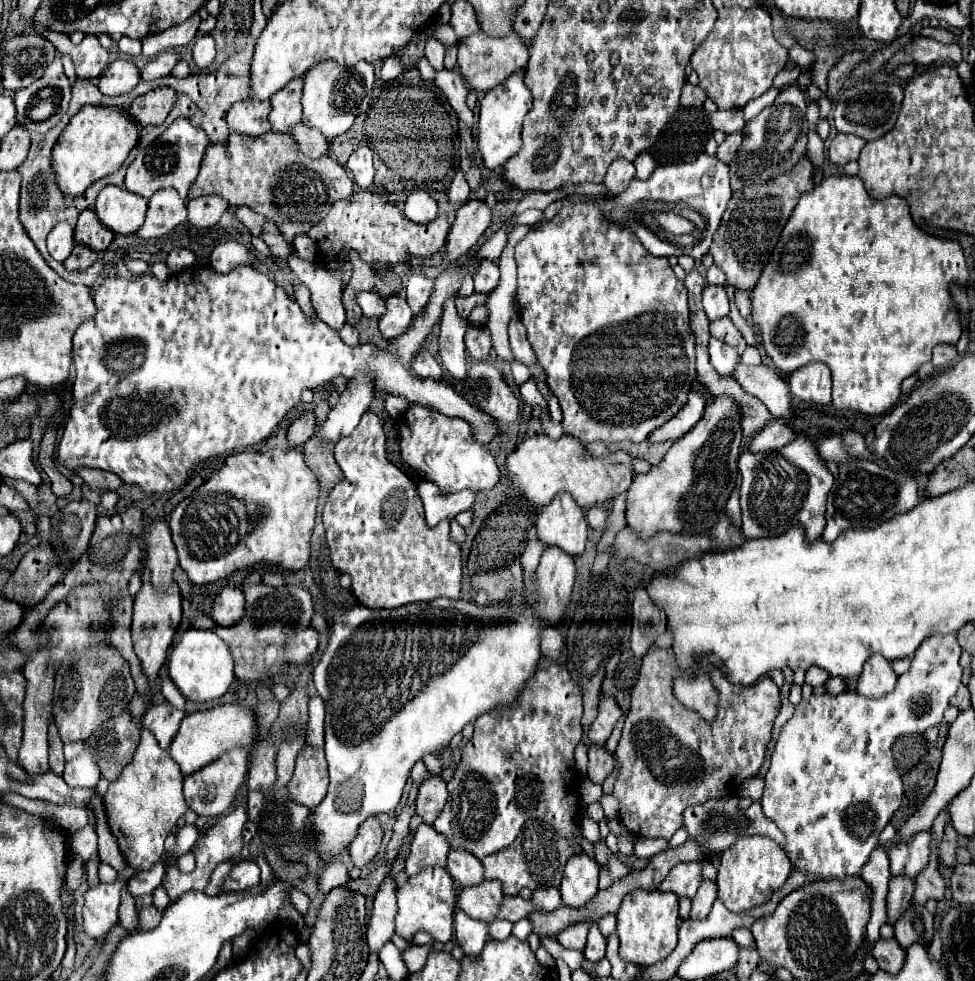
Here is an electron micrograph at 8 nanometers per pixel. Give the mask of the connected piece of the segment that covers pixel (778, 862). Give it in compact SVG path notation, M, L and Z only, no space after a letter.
M743 836L731 848L721 852L721 866L717 872L719 898L731 912L751 910L751 906L763 904L775 890L779 890L789 878L793 866L779 844L765 836Z

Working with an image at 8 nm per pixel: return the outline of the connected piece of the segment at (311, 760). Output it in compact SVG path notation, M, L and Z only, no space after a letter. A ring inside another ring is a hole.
M307 747L297 756L295 774L287 784L291 798L309 808L317 808L327 796L329 776L323 749Z

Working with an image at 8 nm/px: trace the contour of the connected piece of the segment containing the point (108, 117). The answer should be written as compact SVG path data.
M113 106L81 108L79 114L69 120L53 150L53 166L63 194L79 196L99 178L117 172L131 148L137 144L139 130L141 128L137 126L137 120L127 110Z

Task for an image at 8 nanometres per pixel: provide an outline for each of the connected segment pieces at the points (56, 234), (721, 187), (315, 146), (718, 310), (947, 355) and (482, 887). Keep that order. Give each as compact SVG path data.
M57 222L53 226L53 230L51 230L51 234L47 236L47 250L49 250L49 254L55 260L63 262L71 254L73 246L75 246L75 236L73 236L71 224L69 222Z
M699 154L691 164L659 166L649 180L633 178L623 194L599 194L593 204L603 212L609 224L621 226L637 236L653 256L693 256L701 260L711 246L711 238L721 222L731 198L729 166L717 156Z
M299 122L291 128L291 136L295 138L295 142L301 146L301 152L309 158L319 158L323 154L327 154L327 138L311 128L307 122Z
M711 284L705 286L705 290L703 290L703 308L705 308L707 318L711 322L729 316L729 300L727 300L727 294L725 294L723 286L711 286Z
M941 344L941 346L937 346L935 350L933 350L933 364L935 364L935 368L943 368L943 366L947 366L949 362L953 362L957 358L957 350L955 350L955 346L947 346L947 344Z
M481 882L477 886L459 888L457 910L463 910L467 916L491 922L499 910L499 902L503 900L503 892L499 890L499 882Z

